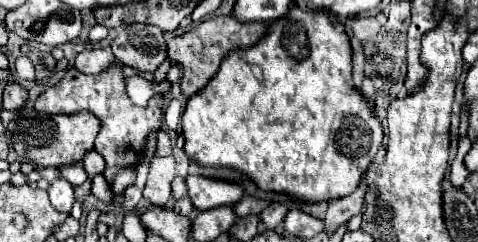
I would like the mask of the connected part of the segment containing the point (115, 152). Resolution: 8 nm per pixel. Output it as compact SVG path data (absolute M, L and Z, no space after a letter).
M112 63L112 67L104 69L104 73L98 73L96 77L84 75L78 69L68 69L66 75L56 83L44 89L40 97L36 99L36 111L40 113L78 113L78 111L90 111L102 121L100 137L96 139L96 151L104 157L106 169L104 175L108 183L112 183L112 177L124 169L126 165L140 163L142 161L142 145L146 137L152 131L158 131L162 127L162 95L154 95L148 103L148 107L136 107L124 89L124 75L122 67Z

